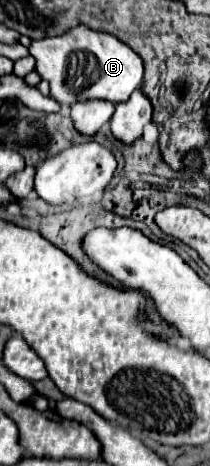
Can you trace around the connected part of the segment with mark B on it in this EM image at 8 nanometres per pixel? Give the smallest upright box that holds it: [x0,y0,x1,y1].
[29,26,143,106]

